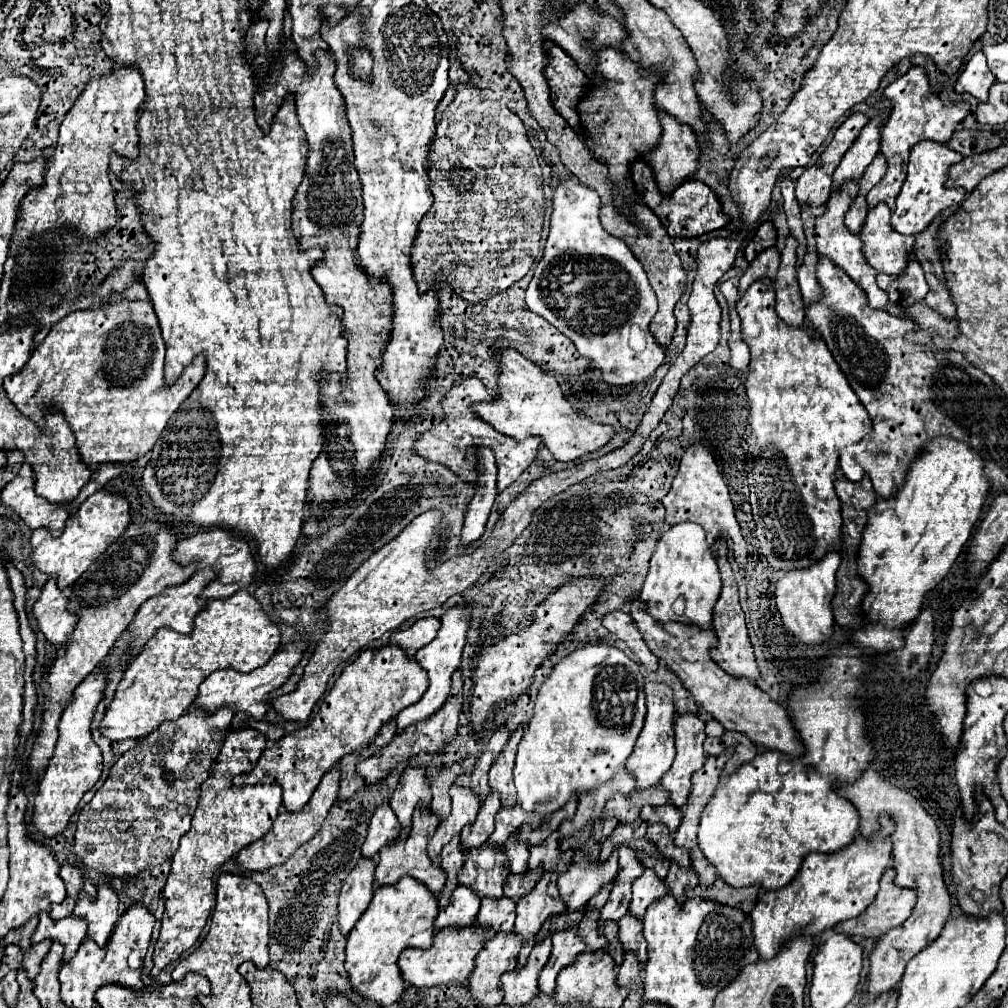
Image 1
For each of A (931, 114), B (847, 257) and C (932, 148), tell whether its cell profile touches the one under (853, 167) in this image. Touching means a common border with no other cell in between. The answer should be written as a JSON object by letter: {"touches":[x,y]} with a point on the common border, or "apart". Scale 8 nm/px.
{"A":{"touches":[880,137]},"B":{"touches":[844,185]},"C":"apart"}

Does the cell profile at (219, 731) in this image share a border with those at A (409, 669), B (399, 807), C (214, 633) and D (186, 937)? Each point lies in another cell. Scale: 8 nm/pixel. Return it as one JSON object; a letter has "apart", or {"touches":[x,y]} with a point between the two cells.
{"A":"apart","B":"apart","C":{"touches":[163,722]},"D":{"touches":[199,795]}}

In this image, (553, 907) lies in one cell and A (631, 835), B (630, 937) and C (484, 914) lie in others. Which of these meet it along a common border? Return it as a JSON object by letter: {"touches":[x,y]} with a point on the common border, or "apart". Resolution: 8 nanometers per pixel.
{"A":"apart","B":"apart","C":{"touches":[515,917]}}

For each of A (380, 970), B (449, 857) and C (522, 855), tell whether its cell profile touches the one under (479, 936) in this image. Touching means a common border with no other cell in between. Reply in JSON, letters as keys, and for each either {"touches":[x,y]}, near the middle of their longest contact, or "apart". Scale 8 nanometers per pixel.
{"A":{"touches":[409,948]},"B":"apart","C":"apart"}

